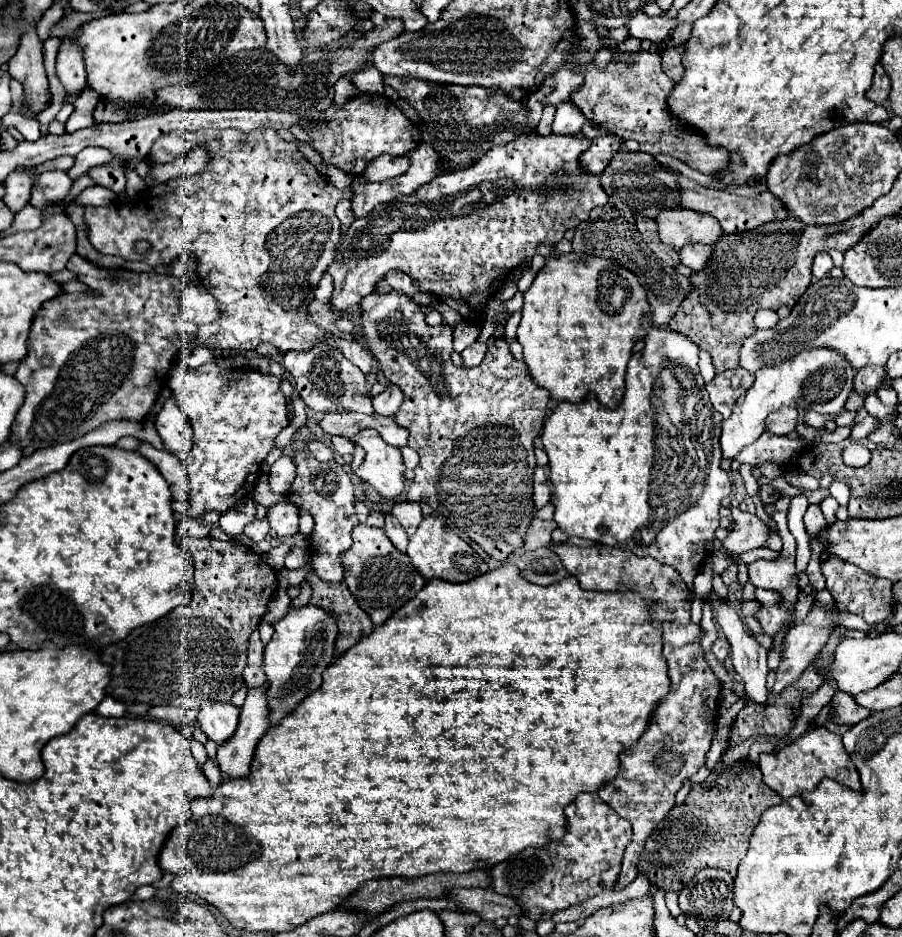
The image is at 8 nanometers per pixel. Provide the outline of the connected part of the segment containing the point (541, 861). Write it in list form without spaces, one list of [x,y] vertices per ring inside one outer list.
[[[579,794],[571,806],[573,806],[573,810],[565,810],[567,812],[567,834],[563,840],[549,842],[543,848],[523,850],[521,854],[493,866],[493,870],[491,870],[493,872],[491,888],[497,890],[499,894],[509,894],[509,896],[517,898],[517,902],[521,902],[521,906],[525,906],[525,916],[531,920],[539,920],[541,914],[547,914],[547,912],[553,914],[553,912],[565,910],[573,904],[581,904],[587,898],[593,898],[603,890],[611,890],[617,882],[623,852],[633,836],[629,822],[619,818],[613,808],[605,806],[605,802],[601,802],[601,798],[597,794]]]

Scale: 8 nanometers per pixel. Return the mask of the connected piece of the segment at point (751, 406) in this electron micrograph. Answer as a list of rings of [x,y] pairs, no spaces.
[[[817,348],[817,350],[803,350],[795,356],[779,362],[763,366],[755,374],[755,384],[735,402],[733,414],[723,422],[723,434],[721,434],[721,448],[723,458],[735,458],[747,444],[753,444],[765,431],[765,418],[779,410],[781,406],[797,406],[797,400],[803,396],[805,390],[805,408],[815,410],[819,414],[839,414],[845,406],[845,400],[849,392],[853,390],[853,378],[855,368],[847,362],[847,358],[831,348]]]

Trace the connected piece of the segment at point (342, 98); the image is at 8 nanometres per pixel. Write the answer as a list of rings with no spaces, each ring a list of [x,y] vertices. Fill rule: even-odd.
[[[340,78],[335,84],[335,100],[333,102],[347,102],[347,98],[349,98],[349,94],[357,94],[359,90],[351,84],[351,80],[349,78]]]

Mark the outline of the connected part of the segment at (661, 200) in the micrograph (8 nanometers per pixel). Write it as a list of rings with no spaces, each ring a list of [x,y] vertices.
[[[617,152],[601,174],[601,184],[605,186],[611,204],[623,212],[655,218],[657,210],[677,206],[677,182],[673,182],[673,174],[665,172],[653,156],[643,152]]]

